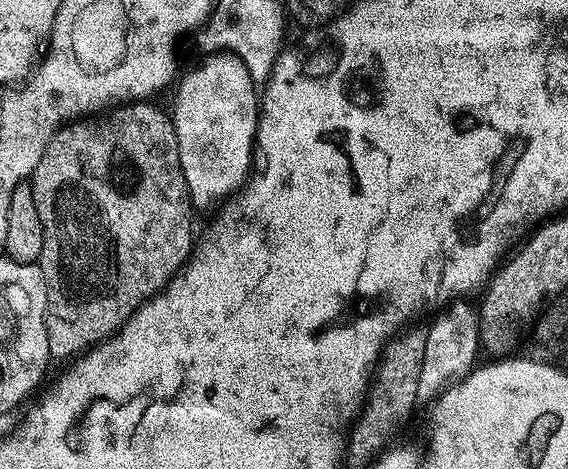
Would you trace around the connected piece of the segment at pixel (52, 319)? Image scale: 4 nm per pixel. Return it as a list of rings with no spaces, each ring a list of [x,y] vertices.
[[[133,101],[128,105],[122,105],[109,110],[97,117],[82,117],[72,123],[66,123],[57,130],[51,137],[51,141],[47,141],[47,145],[43,149],[43,157],[39,157],[39,165],[35,165],[31,182],[33,184],[33,192],[35,193],[35,209],[39,209],[39,221],[43,225],[43,253],[39,260],[39,266],[43,273],[43,281],[45,282],[45,289],[47,291],[47,301],[45,302],[45,324],[47,325],[47,345],[49,346],[49,354],[54,360],[69,359],[72,355],[80,356],[82,353],[94,348],[98,343],[105,342],[106,339],[117,334],[121,330],[121,326],[135,314],[140,307],[146,303],[148,299],[152,299],[158,291],[165,290],[165,287],[173,276],[178,274],[184,268],[185,264],[189,262],[194,250],[195,242],[193,243],[193,219],[189,216],[191,212],[191,200],[189,197],[189,190],[187,189],[187,181],[183,177],[183,169],[179,165],[179,141],[175,137],[175,129],[173,128],[172,118],[168,114],[165,115],[161,111],[156,111],[152,107],[152,102],[149,101]]]

